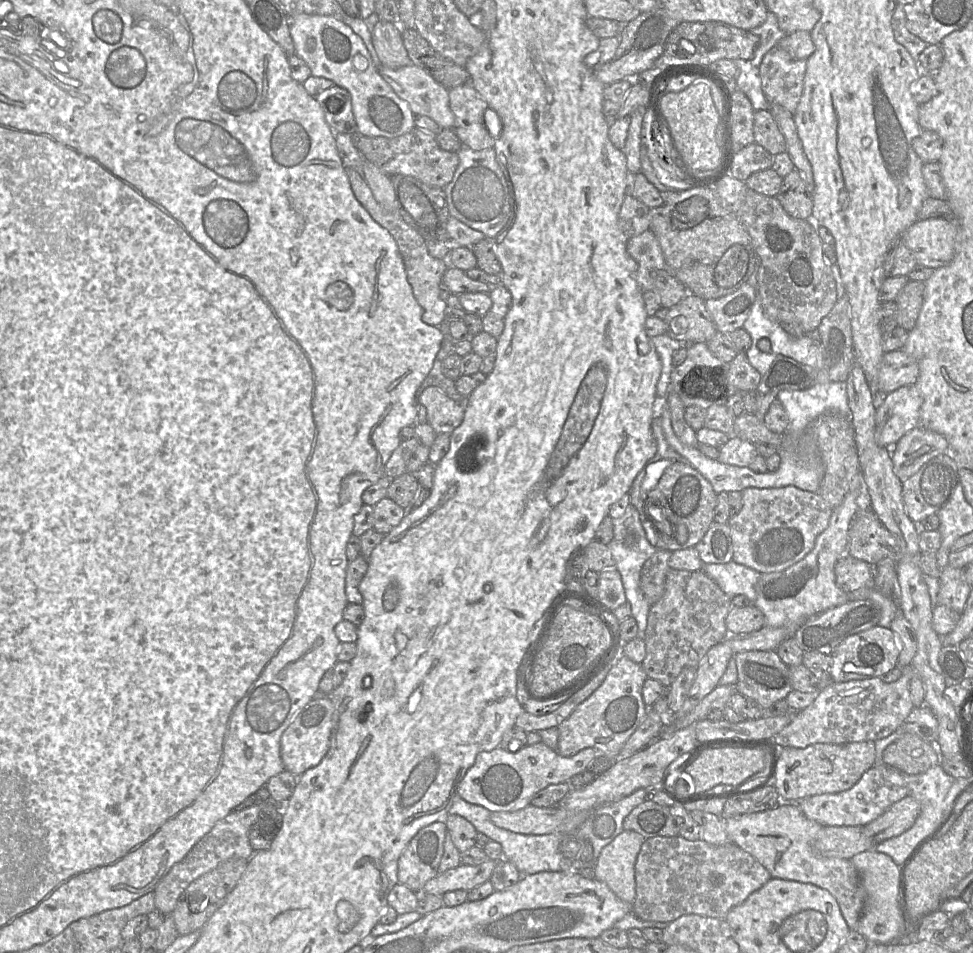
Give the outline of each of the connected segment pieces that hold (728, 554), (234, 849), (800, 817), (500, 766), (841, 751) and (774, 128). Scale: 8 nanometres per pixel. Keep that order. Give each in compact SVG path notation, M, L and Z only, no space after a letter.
M713 522L695 548L703 564L725 564L733 561L733 544L728 523Z
M260 804L247 808L236 808L216 822L211 830L193 846L189 853L180 862L174 864L159 881L153 890L155 907L164 914L171 914L179 897L192 881L229 859L243 858L249 860L254 854L249 842L249 832L255 824L260 810Z
M796 804L743 814L725 820L730 841L751 854L773 878L814 884L829 891L840 907L848 927L857 931L865 903L865 890L851 859L824 857L814 852L813 844L822 826L808 819Z
M543 742L524 745L517 752L497 747L480 752L457 786L457 795L466 802L491 812L514 812L530 805L536 793L551 784L565 783L572 776L586 770L597 756L593 748L585 748L570 757L563 757Z
M872 740L846 744L816 743L805 748L781 747L773 785L780 798L791 803L809 796L850 789L874 765L876 758Z
M769 110L755 111L754 139L772 155L787 152L785 138Z

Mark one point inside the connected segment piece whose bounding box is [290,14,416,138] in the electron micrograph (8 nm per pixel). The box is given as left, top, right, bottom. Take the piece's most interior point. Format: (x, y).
(330, 48)

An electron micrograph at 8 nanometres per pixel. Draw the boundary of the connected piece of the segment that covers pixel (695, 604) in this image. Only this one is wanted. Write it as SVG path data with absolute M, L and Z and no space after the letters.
M670 569L666 576L665 591L659 601L650 606L647 628L642 635L646 656L641 664L648 678L669 687L686 667L697 667L711 647L727 637L726 617L732 607L731 599L704 571Z

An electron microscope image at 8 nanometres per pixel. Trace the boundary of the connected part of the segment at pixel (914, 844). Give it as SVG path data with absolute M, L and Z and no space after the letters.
M940 764L930 767L921 774L909 775L901 772L905 780L909 795L914 797L921 805L920 815L914 825L904 833L887 839L875 845L875 850L890 856L900 866L907 863L917 849L930 837L934 836L934 830L944 824L943 801L946 798L955 778L947 774Z

